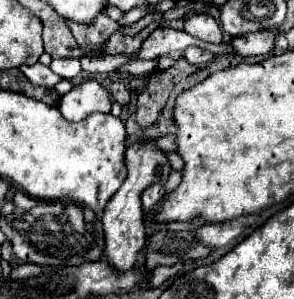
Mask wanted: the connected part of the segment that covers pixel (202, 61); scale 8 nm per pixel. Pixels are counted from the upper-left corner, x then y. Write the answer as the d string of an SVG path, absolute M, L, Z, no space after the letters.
M187 47L185 55L183 55L191 65L207 65L211 63L211 59L215 57L211 51L205 51L201 47Z

